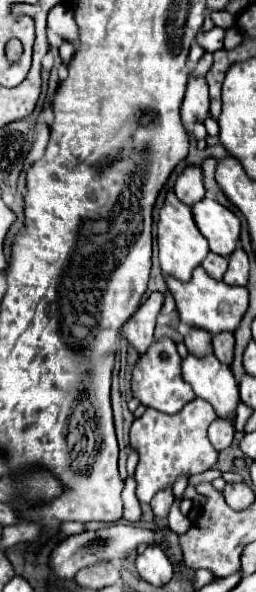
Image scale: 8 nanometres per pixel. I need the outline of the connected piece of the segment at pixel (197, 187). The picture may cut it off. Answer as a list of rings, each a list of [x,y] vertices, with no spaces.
[[[193,164],[193,166],[183,168],[183,172],[179,174],[179,178],[175,182],[175,194],[181,202],[185,202],[189,206],[193,206],[195,202],[199,202],[205,196],[201,166]]]

